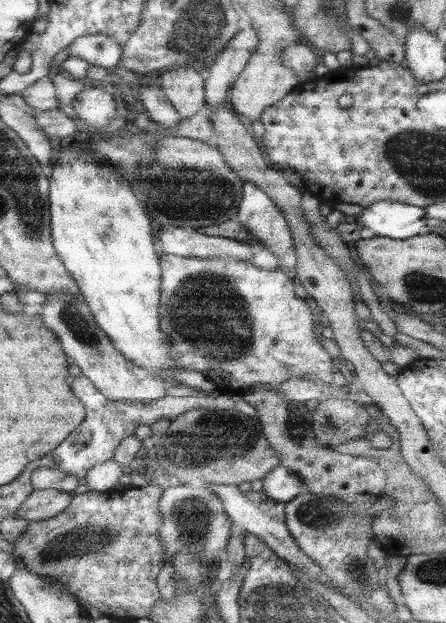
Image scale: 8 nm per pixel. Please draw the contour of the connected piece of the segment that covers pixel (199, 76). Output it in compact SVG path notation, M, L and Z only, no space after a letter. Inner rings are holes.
M188 65L164 70L157 82L175 111L186 119L206 106L204 80L205 73L197 72Z

